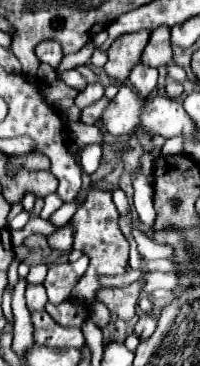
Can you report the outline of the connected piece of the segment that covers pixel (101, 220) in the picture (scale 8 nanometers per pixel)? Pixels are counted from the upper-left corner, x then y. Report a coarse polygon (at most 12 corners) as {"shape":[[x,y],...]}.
{"shape":[[90,189],[70,219],[90,257],[70,299],[92,305],[100,275],[128,271],[112,191]]}

